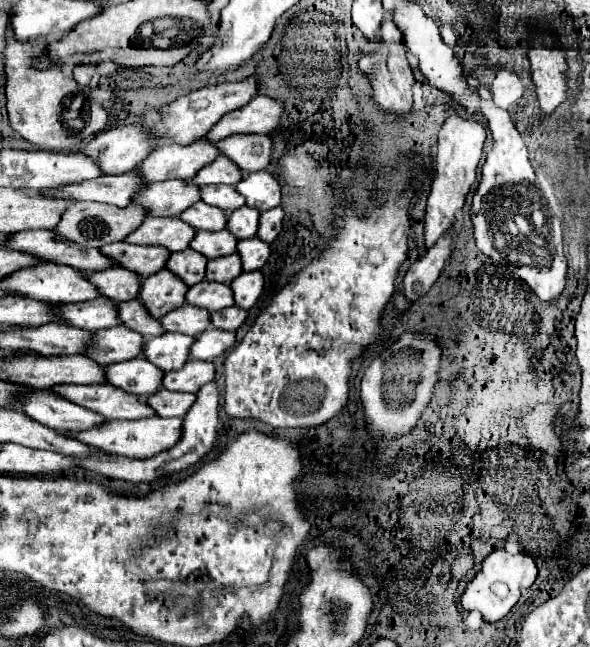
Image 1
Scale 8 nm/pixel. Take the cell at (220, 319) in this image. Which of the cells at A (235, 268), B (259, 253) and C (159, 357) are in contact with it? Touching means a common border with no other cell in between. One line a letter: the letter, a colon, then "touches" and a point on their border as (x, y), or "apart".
A: apart
B: apart
C: apart

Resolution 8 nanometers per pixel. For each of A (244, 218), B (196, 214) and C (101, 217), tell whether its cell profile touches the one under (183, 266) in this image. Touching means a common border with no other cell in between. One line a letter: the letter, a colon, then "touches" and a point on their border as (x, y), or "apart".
A: apart
B: apart
C: apart

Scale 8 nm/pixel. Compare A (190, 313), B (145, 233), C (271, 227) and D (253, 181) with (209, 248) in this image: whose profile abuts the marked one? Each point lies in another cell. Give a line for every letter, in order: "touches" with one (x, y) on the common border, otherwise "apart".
A: apart
B: touches (193, 238)
C: apart
D: apart

